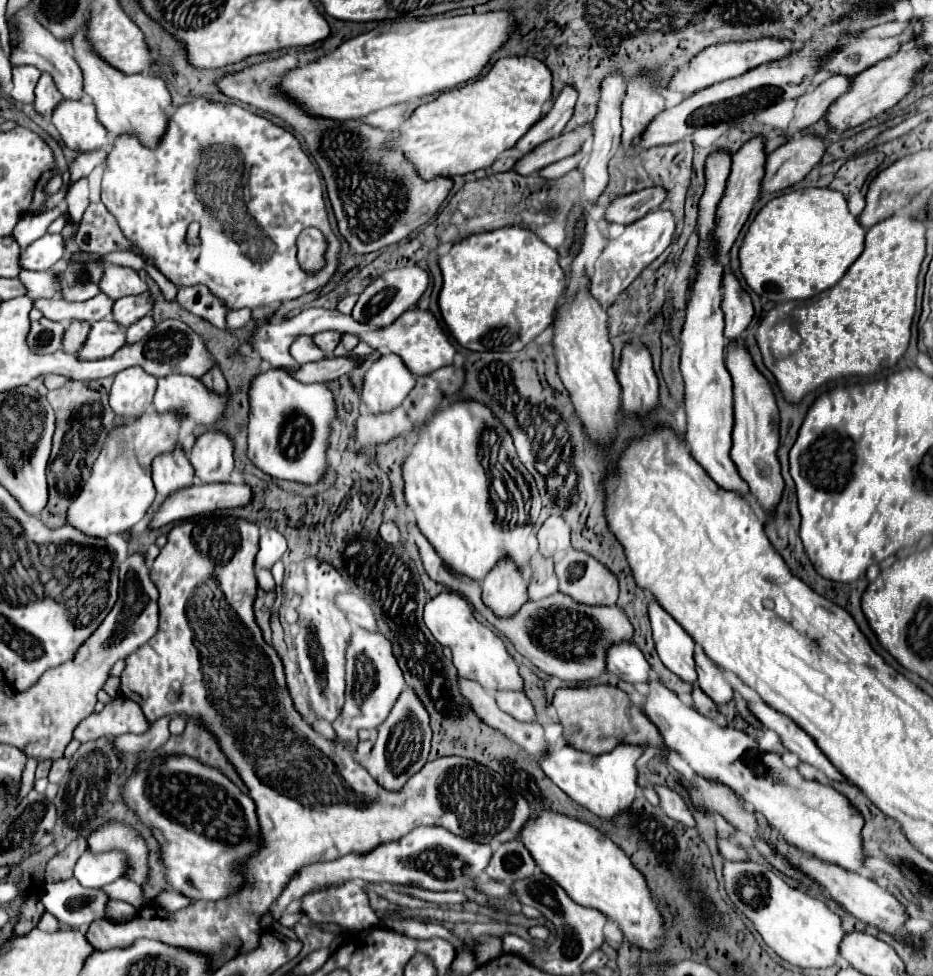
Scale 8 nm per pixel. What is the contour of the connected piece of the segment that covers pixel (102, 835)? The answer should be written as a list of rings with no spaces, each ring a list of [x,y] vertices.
[[[114,822],[114,824],[106,824],[102,830],[94,832],[88,838],[88,846],[94,854],[98,852],[110,852],[110,850],[118,850],[126,854],[126,870],[124,870],[124,878],[142,884],[146,880],[146,862],[148,862],[148,848],[146,842],[142,840],[142,836],[138,832],[134,832],[132,828]]]

